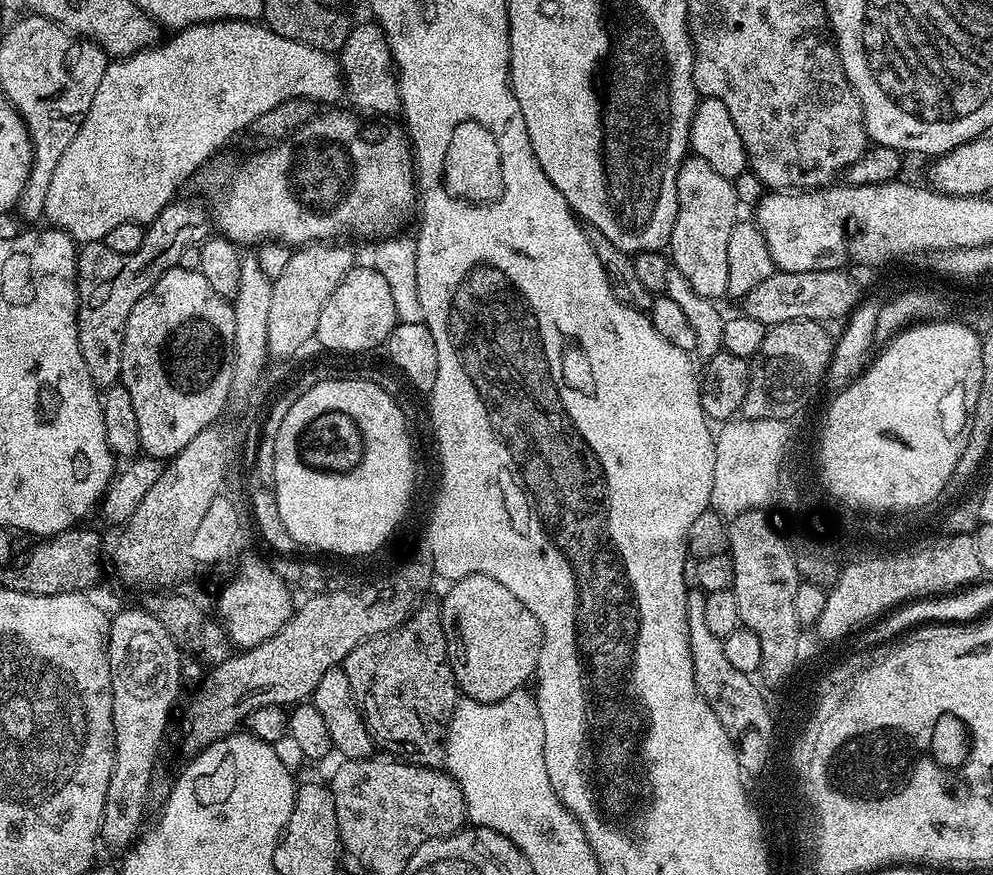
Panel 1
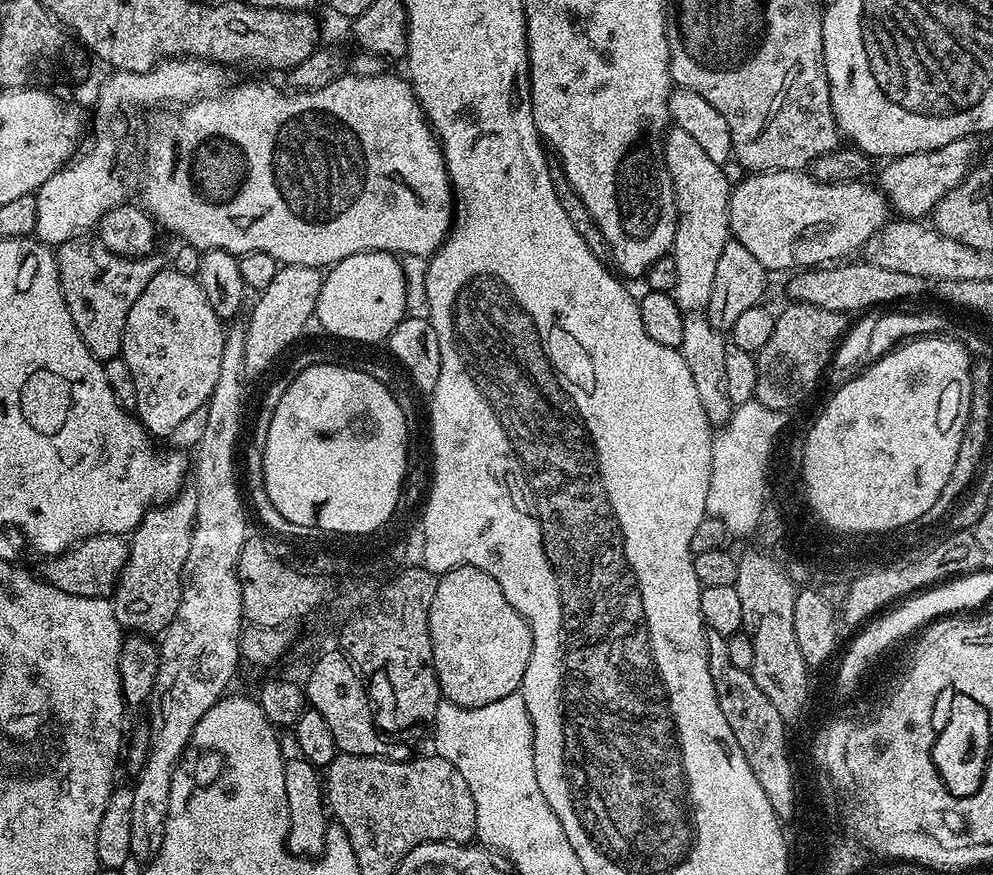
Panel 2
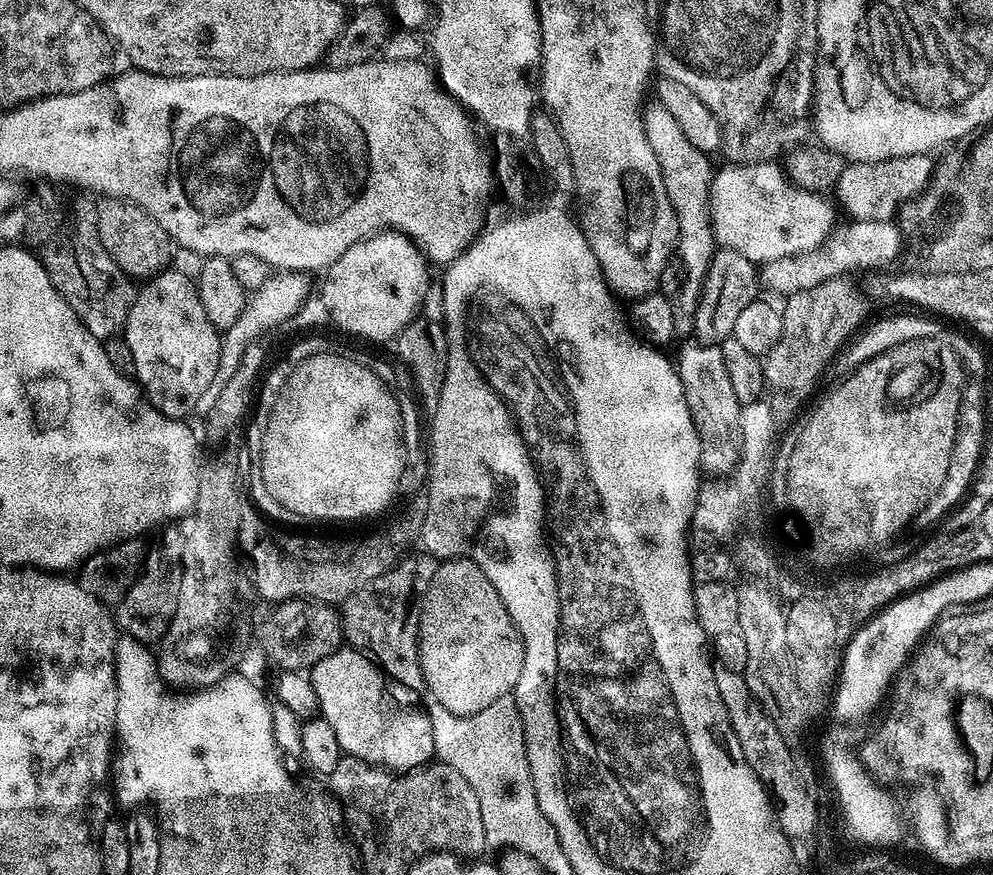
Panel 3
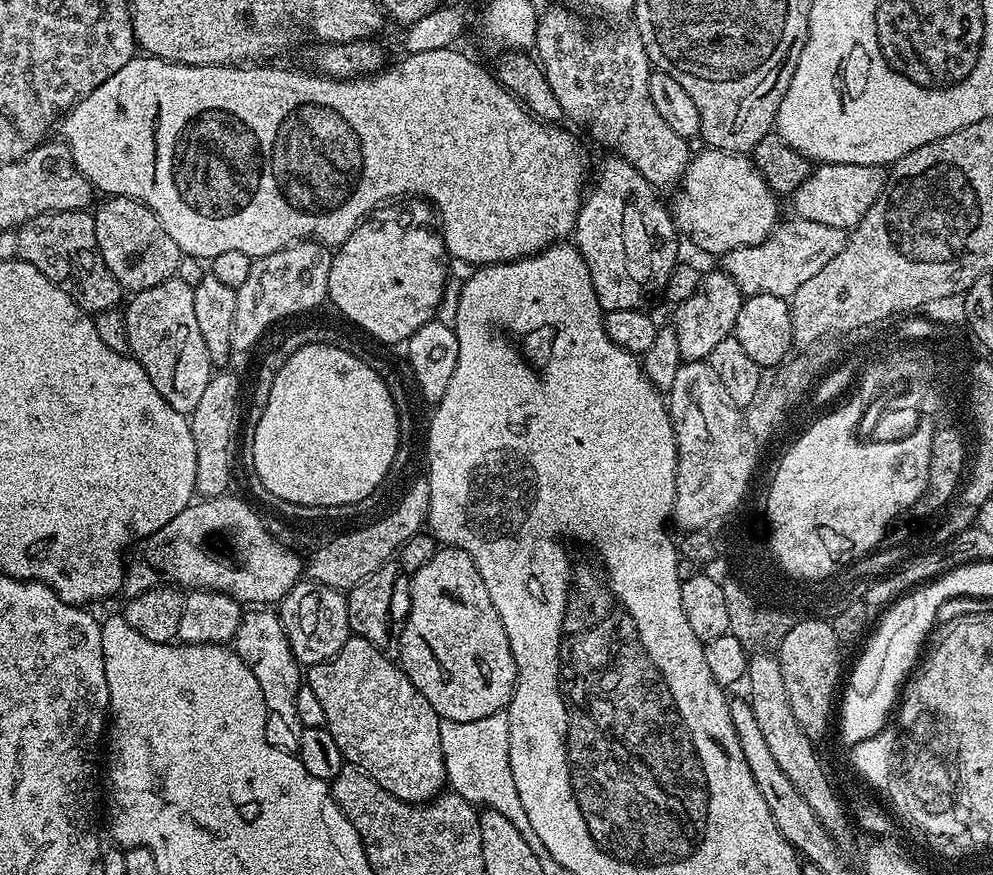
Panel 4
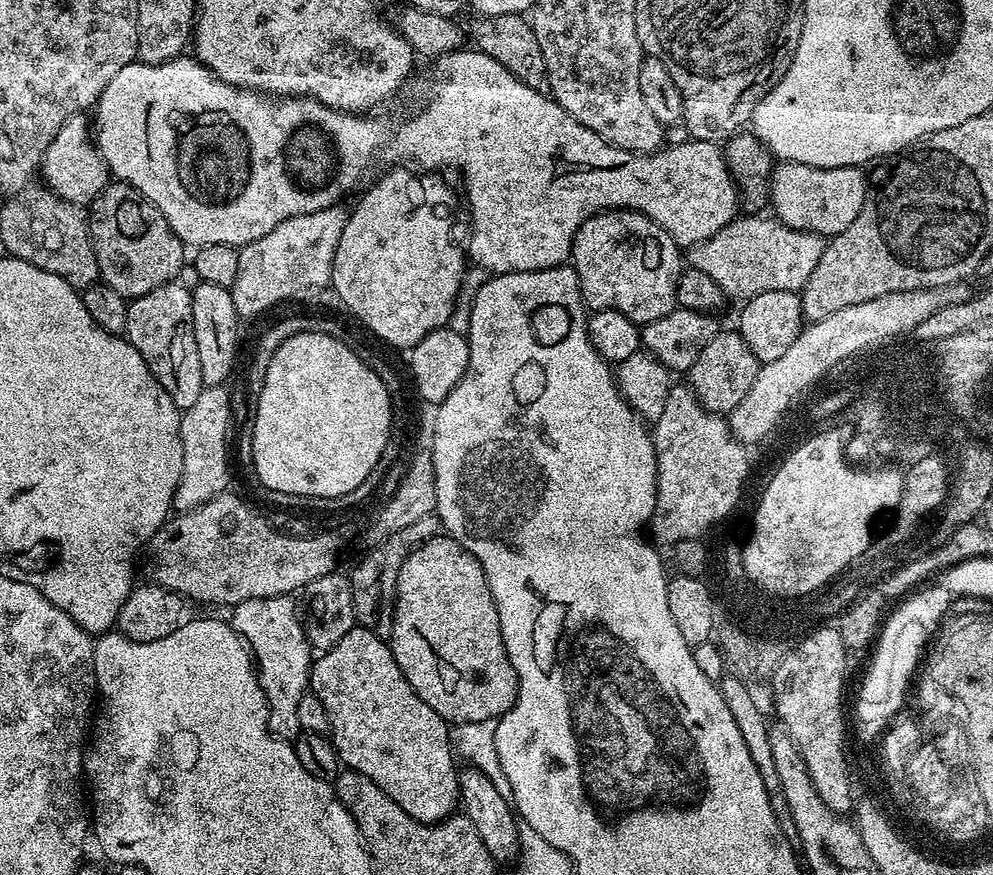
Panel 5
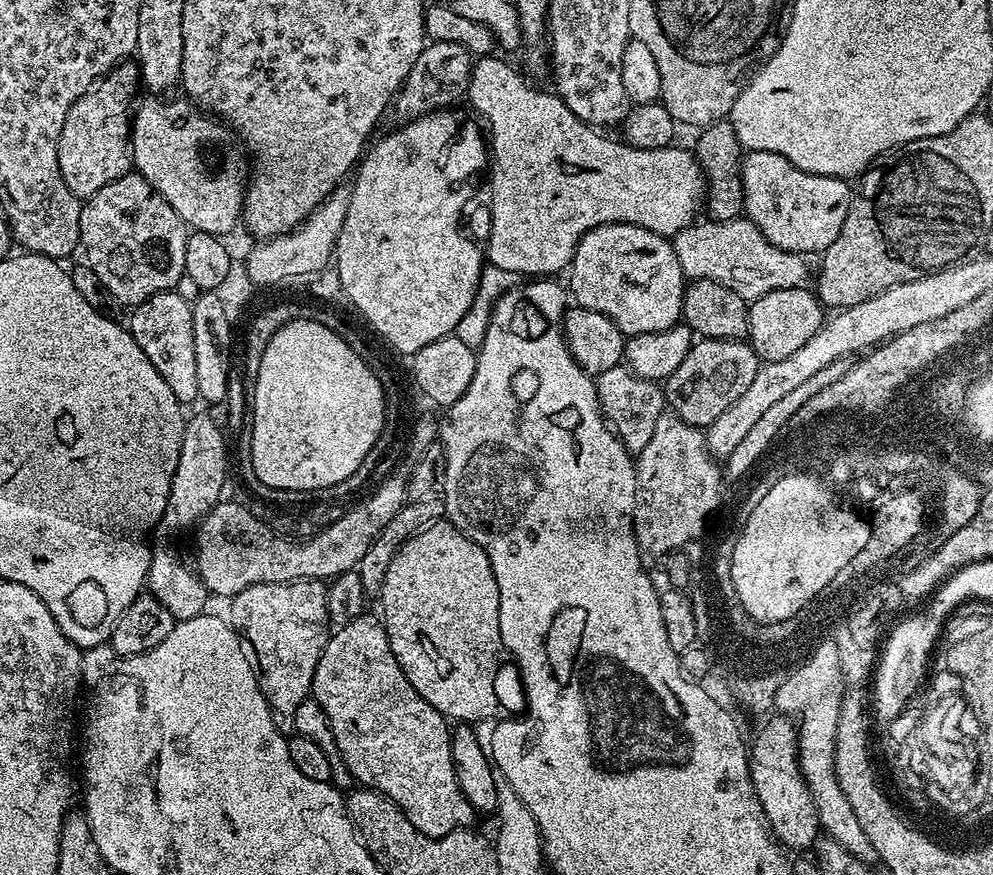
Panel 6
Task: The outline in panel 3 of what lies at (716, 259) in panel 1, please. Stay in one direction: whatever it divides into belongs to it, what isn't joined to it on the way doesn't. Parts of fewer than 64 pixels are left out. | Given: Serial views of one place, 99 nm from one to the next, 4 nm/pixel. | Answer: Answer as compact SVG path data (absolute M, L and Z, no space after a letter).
M652 102L642 112L644 134L654 158L658 160L658 170L662 172L662 186L666 186L666 198L674 206L678 222L678 260L682 265L682 283L680 291L671 297L674 310L673 337L691 337L696 327L696 310L708 267L712 265L712 255L718 251L716 236L712 233L712 220L708 217L708 186L712 183L714 164L711 164L709 153L698 150L682 134L678 122L659 104Z

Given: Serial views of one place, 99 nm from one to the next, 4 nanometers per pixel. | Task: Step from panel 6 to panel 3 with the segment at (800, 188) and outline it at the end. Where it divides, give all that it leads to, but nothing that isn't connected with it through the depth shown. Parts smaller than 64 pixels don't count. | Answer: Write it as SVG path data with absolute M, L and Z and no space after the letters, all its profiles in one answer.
M914 154L913 156L899 156L889 160L879 160L878 162L852 162L842 170L842 176L838 178L834 189L835 203L845 208L847 214L853 220L892 220L897 215L901 204L906 200L918 196L928 184L929 177L932 176L934 160L928 154Z

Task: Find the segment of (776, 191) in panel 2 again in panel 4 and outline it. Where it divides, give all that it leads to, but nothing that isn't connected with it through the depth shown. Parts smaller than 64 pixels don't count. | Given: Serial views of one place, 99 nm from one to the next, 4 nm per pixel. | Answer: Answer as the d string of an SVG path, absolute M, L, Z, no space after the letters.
M705 147L704 152L700 152L691 157L688 162L688 169L684 172L684 177L680 179L678 187L675 189L674 195L676 197L673 200L670 200L670 211L672 214L673 221L681 233L684 232L701 248L704 252L713 252L716 255L716 258L723 257L724 253L729 252L730 250L738 250L742 246L754 246L758 242L762 242L767 236L772 235L773 228L777 227L778 219L776 220L776 215L779 214L780 208L776 203L778 203L778 197L776 193L771 192L768 189L768 184L762 178L762 174L756 169L756 165L752 163L751 159L747 155L737 154L734 152L723 152L717 148Z

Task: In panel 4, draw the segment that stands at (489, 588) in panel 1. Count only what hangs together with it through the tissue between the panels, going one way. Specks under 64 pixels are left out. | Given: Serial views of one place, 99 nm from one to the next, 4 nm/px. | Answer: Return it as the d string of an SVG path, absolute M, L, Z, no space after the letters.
M447 546L437 547L436 552L425 564L412 575L412 589L410 590L410 610L404 623L404 629L400 631L398 645L398 663L410 678L410 682L434 706L434 710L440 715L441 720L453 720L454 722L478 722L478 718L490 718L490 714L504 712L512 701L512 695L516 689L516 663L514 654L510 650L510 638L506 638L506 630L502 626L502 618L498 618L498 610L494 610L494 602L490 602L490 590L486 590L486 582L482 582L482 574L478 574L478 566L461 548Z

